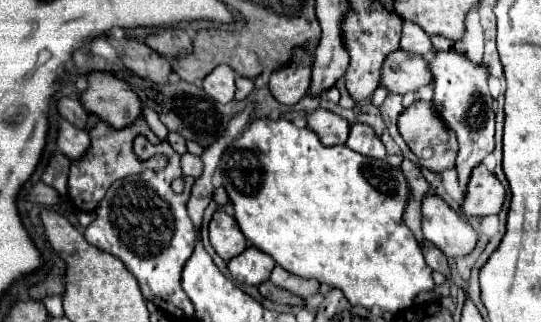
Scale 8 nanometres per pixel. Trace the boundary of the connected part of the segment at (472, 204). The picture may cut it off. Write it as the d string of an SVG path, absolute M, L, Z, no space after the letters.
M474 167L470 181L466 185L466 195L460 205L460 211L468 217L484 217L492 213L500 213L506 191L502 183L484 167Z

